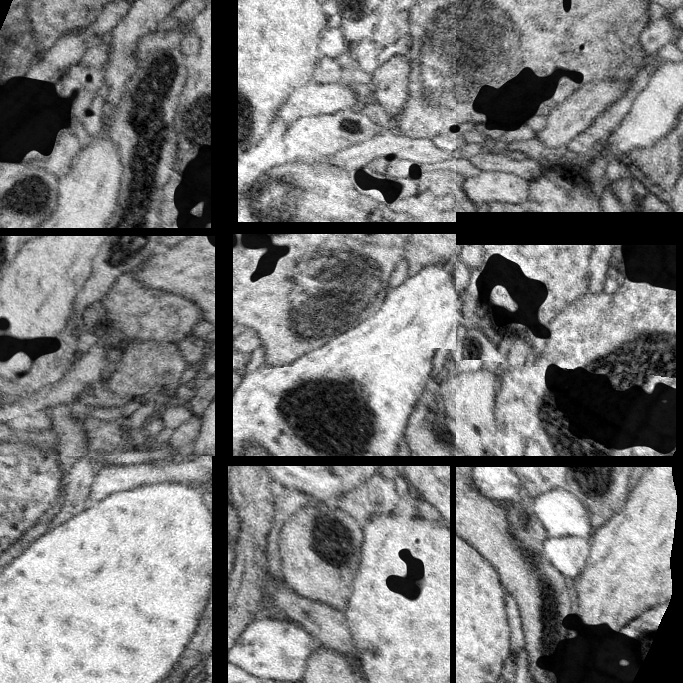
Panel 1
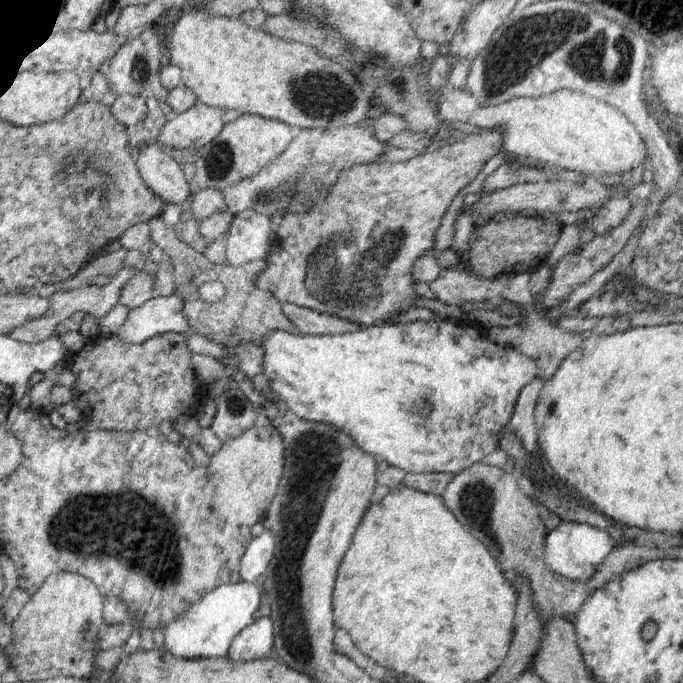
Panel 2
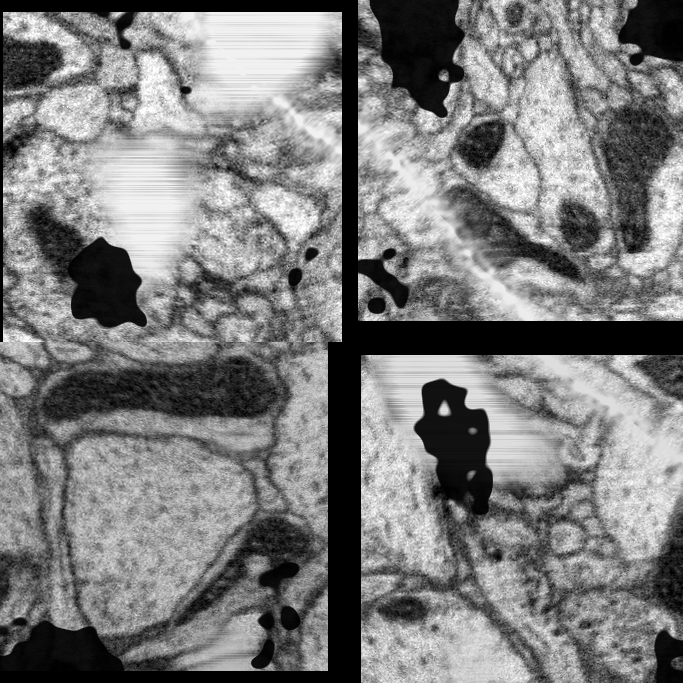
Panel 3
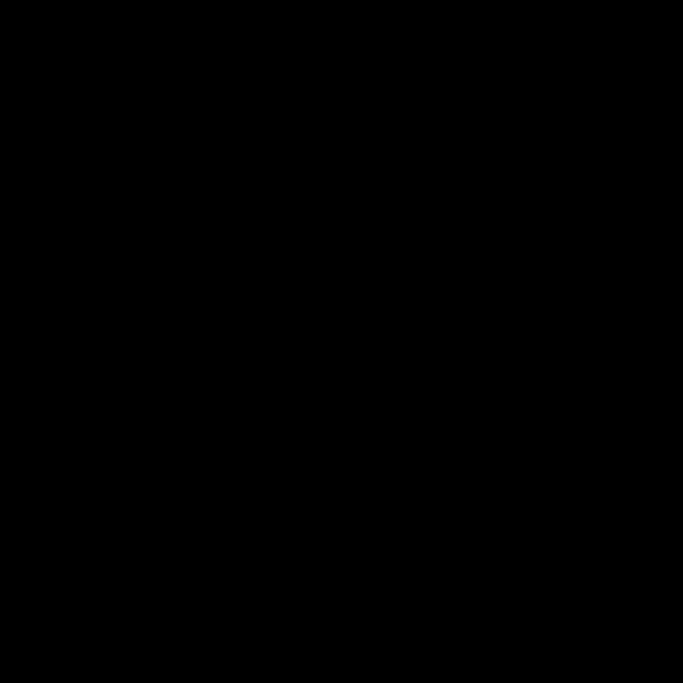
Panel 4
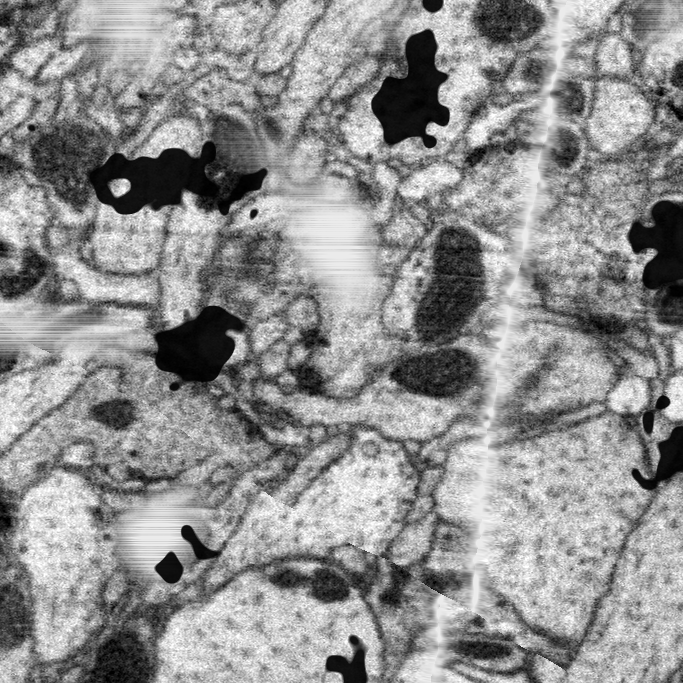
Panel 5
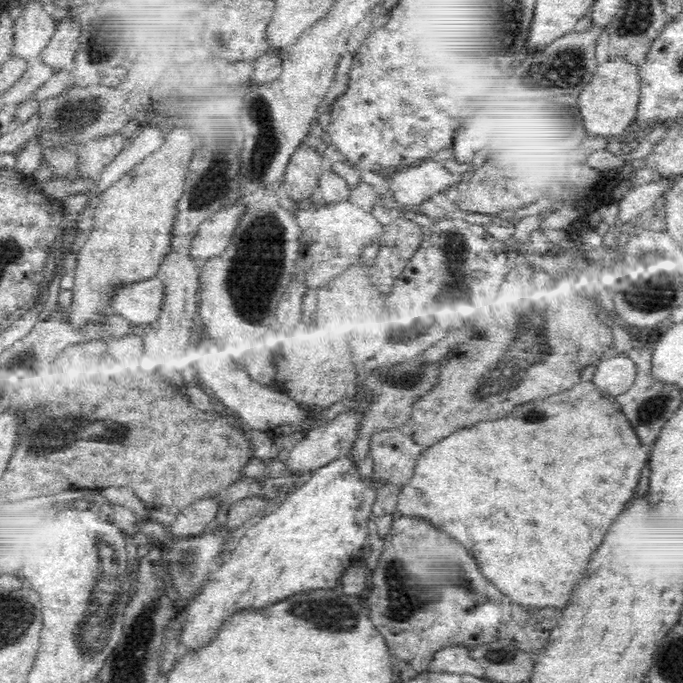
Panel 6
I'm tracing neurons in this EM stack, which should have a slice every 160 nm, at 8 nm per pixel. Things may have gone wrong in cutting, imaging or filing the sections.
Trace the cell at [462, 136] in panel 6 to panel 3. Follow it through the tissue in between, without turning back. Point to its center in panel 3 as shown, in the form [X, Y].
[161, 104]

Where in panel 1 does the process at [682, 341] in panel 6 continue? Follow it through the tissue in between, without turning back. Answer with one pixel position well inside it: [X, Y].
[566, 555]

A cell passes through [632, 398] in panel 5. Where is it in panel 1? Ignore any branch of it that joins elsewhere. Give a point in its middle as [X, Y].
[496, 479]

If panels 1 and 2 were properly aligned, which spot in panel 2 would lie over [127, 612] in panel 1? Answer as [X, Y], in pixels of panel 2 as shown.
[641, 437]

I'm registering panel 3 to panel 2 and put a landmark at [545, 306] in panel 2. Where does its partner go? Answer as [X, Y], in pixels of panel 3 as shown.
[485, 523]

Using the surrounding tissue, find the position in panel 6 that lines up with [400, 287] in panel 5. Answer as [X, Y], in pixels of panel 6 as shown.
[394, 287]

